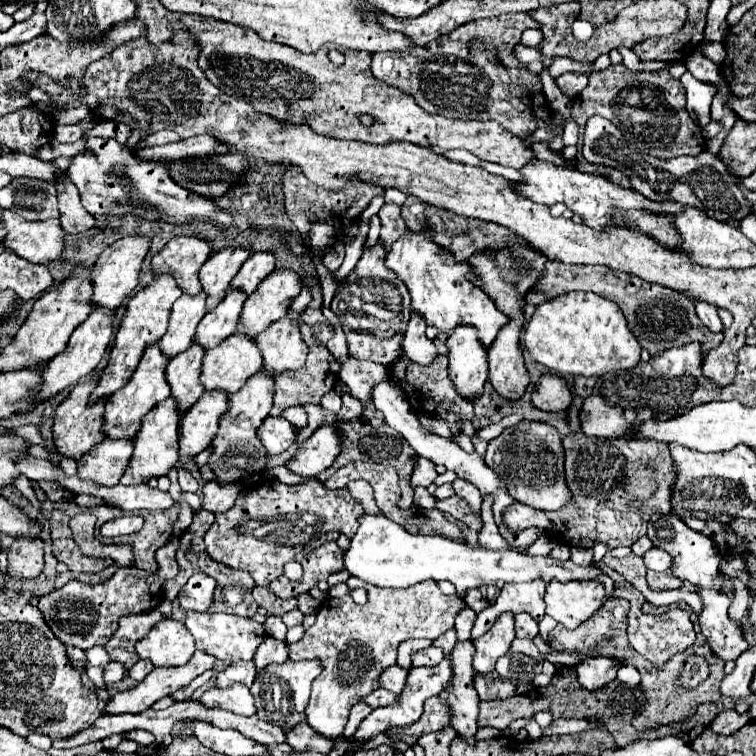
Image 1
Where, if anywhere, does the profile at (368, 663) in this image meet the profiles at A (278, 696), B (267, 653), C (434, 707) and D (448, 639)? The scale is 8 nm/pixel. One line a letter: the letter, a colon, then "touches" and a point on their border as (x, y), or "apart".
A: touches (312, 681)
B: touches (287, 651)
C: apart
D: touches (442, 633)

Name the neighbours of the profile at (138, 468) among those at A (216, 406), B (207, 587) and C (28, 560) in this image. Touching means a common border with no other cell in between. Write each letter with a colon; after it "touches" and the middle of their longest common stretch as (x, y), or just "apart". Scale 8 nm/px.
A: touches (179, 434)
B: apart
C: apart

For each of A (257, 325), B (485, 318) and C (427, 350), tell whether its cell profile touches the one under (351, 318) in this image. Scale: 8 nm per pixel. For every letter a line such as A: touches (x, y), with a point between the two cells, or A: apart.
A: apart
B: touches (399, 279)
C: touches (405, 328)

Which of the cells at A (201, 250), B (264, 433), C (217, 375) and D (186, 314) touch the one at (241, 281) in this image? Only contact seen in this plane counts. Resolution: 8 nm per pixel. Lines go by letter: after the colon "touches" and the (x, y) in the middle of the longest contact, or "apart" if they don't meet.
A: apart
B: apart
C: apart
D: apart

